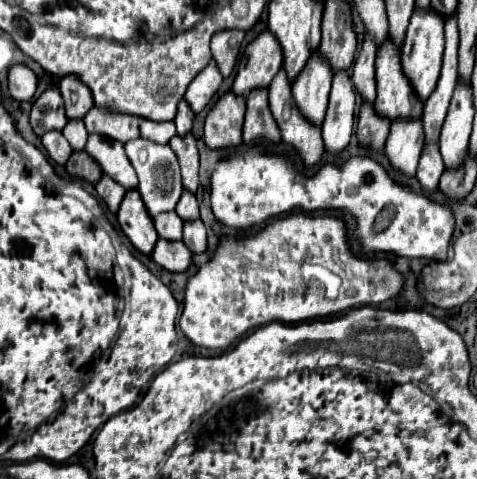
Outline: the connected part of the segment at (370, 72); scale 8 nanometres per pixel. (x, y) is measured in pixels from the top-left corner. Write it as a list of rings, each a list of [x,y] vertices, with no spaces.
[[[365,36],[363,50],[353,66],[353,76],[351,76],[355,90],[369,104],[373,104],[375,100],[375,50],[377,48],[373,44],[373,38]]]

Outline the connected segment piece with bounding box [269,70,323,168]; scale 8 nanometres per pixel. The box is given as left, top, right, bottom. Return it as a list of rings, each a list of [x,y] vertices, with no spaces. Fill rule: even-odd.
[[[285,70],[273,78],[269,86],[269,108],[281,130],[281,140],[293,148],[293,152],[303,160],[305,166],[315,166],[323,158],[323,138],[321,130],[309,124],[293,106],[291,86],[285,78]]]

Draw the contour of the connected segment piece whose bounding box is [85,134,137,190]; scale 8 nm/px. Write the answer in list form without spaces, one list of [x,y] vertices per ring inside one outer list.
[[[91,134],[85,146],[85,152],[101,166],[103,174],[113,178],[125,190],[137,188],[137,174],[125,156],[121,142],[113,142],[109,138],[101,138],[99,134]]]

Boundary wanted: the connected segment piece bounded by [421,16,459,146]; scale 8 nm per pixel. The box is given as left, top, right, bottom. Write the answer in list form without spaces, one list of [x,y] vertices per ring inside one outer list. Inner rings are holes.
[[[455,16],[447,18],[445,22],[445,54],[443,54],[443,68],[437,82],[435,92],[429,96],[423,108],[423,132],[425,132],[425,146],[439,140],[441,126],[453,96],[453,90],[457,86],[457,46],[459,46],[459,30]]]

